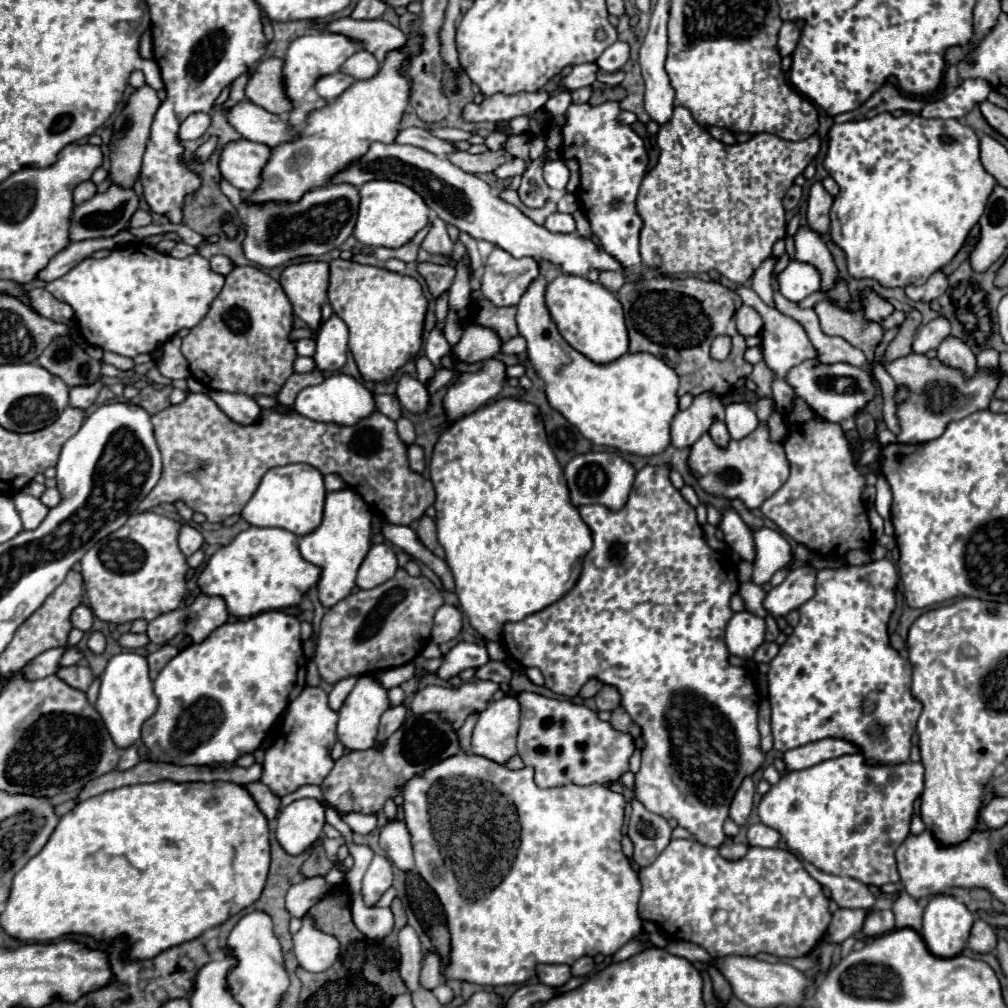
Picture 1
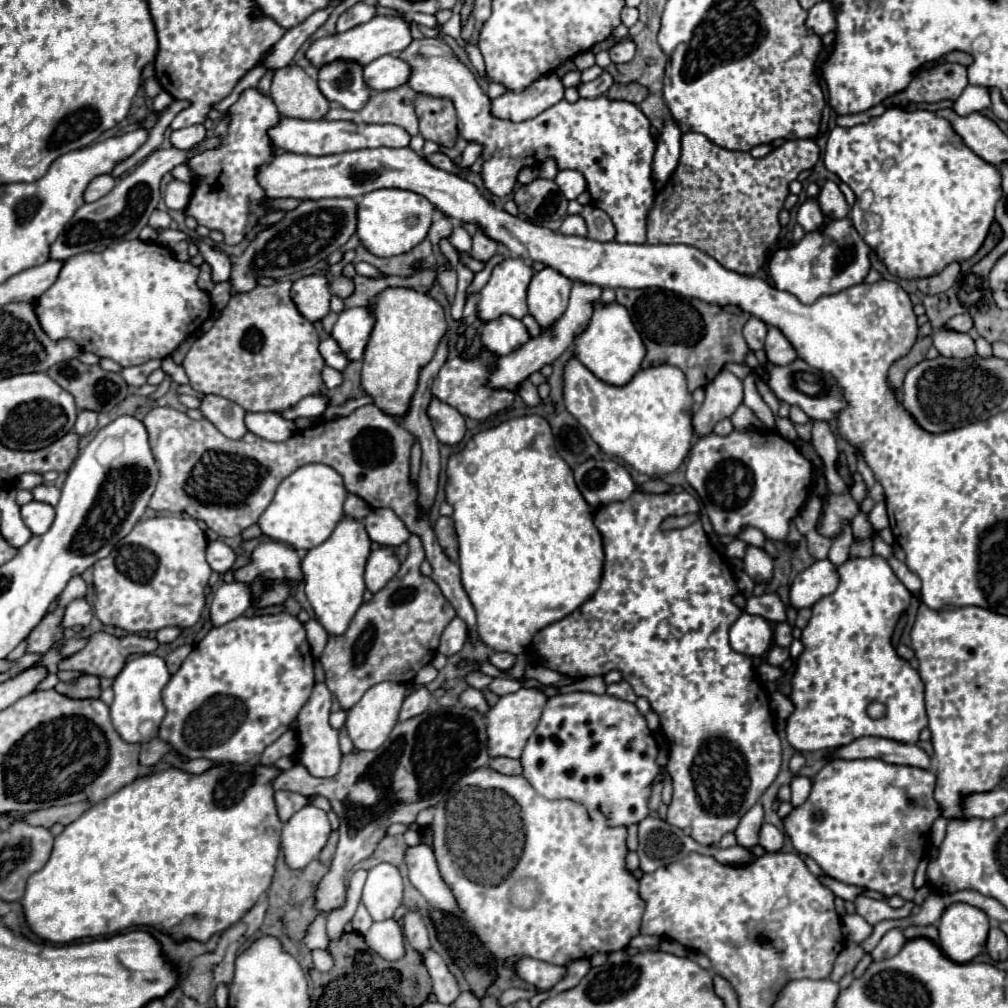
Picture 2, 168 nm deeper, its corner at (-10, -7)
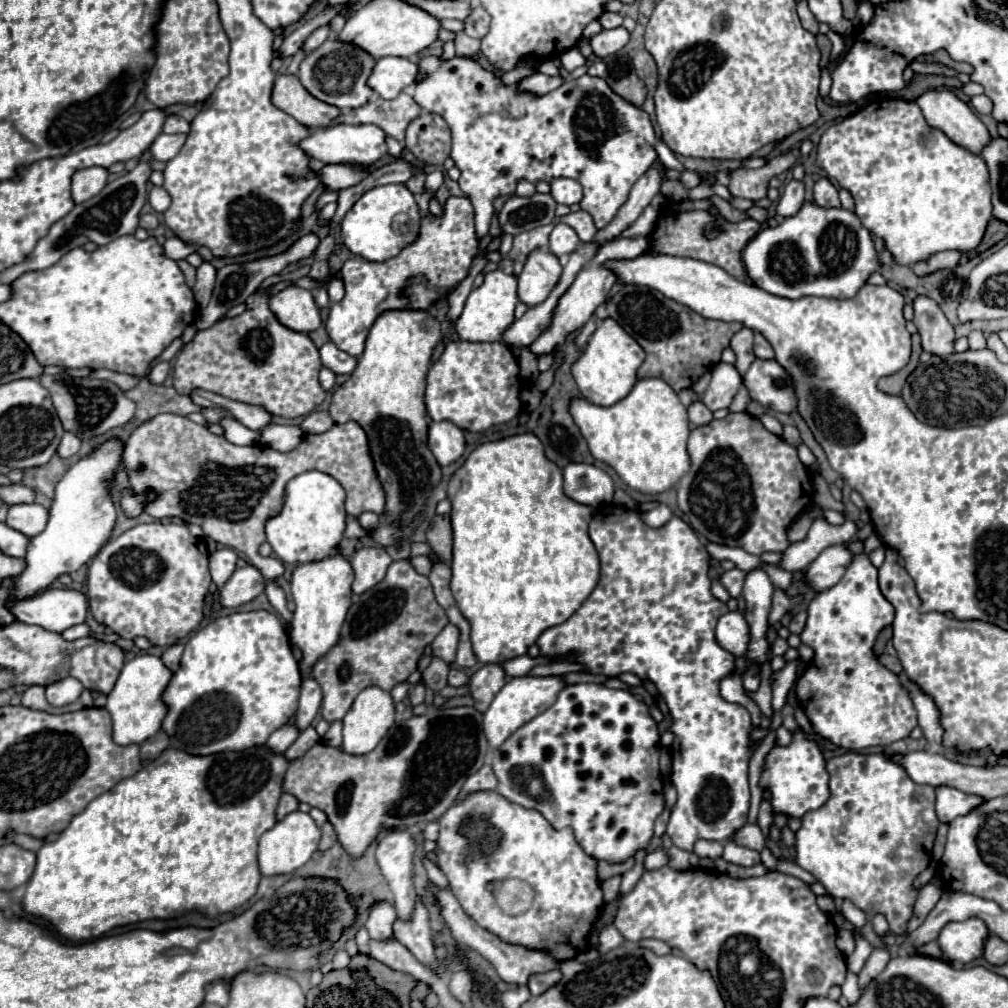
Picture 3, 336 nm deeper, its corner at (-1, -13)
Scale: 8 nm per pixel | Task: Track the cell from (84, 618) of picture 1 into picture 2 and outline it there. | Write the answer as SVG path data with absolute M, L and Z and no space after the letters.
M76 599L74 603L70 603L70 605L66 607L66 615L64 615L62 625L64 625L64 627L76 627L76 625L86 627L86 625L90 625L92 615L94 615L94 611L92 611L92 607L88 605L88 601L86 601L86 599Z

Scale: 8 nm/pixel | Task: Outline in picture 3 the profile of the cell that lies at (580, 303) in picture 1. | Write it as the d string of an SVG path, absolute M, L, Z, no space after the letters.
M605 319L597 325L595 333L589 337L589 343L579 357L579 361L573 365L573 377L581 391L581 395L595 405L609 407L633 389L637 383L637 369L645 361L645 351L637 345L633 337L629 337L621 325L613 319Z

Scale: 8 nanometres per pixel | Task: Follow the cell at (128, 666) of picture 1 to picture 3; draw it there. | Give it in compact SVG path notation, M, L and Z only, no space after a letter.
M137 655L131 661L125 663L115 689L107 697L105 709L111 713L113 719L113 741L119 745L131 745L131 743L143 743L145 739L153 737L157 729L161 729L161 723L167 715L167 705L163 703L163 691L167 689L173 673L165 667L161 657L157 655Z

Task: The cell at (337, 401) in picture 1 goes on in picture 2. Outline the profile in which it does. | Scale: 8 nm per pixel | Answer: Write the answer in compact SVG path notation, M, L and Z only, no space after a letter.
M324 393L318 395L308 395L306 399L302 399L298 405L294 405L290 411L284 411L282 415L286 419L296 419L296 417L320 417L326 407L330 405L330 399Z

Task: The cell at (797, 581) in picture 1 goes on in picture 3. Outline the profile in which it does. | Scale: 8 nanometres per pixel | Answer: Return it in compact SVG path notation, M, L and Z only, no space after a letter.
M845 543L831 545L805 569L805 581L815 591L825 591L845 575L845 569L849 567L851 559L853 553Z

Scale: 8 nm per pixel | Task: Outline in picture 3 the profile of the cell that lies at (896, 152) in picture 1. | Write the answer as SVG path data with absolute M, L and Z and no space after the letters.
M877 99L877 101L871 101L869 105L865 105L863 109L859 109L857 113L849 115L847 119L843 119L841 123L831 125L823 133L823 137L819 141L819 147L817 147L817 165L821 169L825 169L831 179L835 179L843 189L847 189L853 195L857 217L861 217L861 223L871 233L879 235L885 241L887 249L893 253L893 257L895 257L895 261L899 265L911 265L911 263L917 263L921 259L927 259L929 255L933 255L937 251L947 251L947 249L971 251L971 249L975 249L981 243L983 233L985 233L985 227L987 227L987 223L991 219L991 187L989 187L989 171L987 171L985 161L979 155L971 153L969 149L953 143L941 129L929 127L927 121L923 119L921 109L917 109L917 105L913 101L903 101L903 99Z

